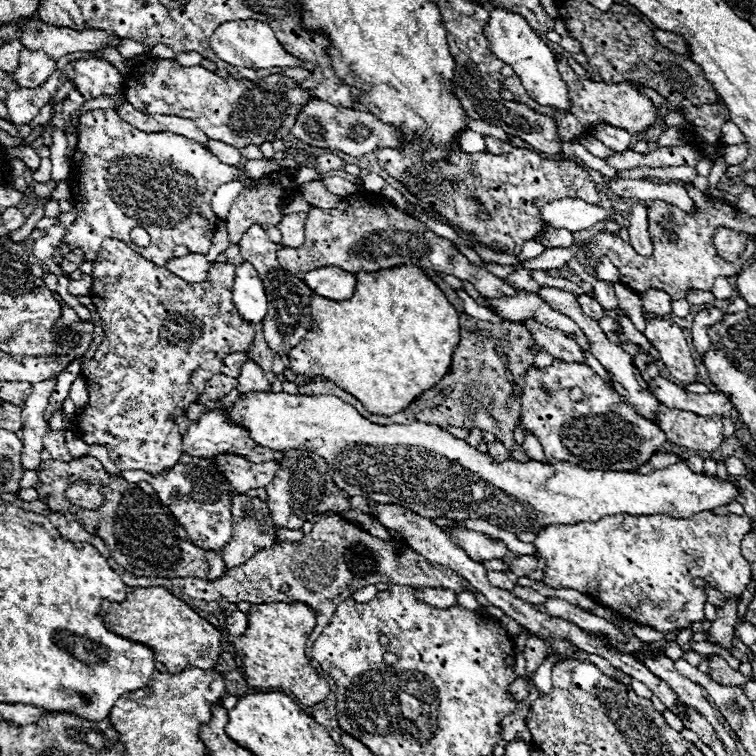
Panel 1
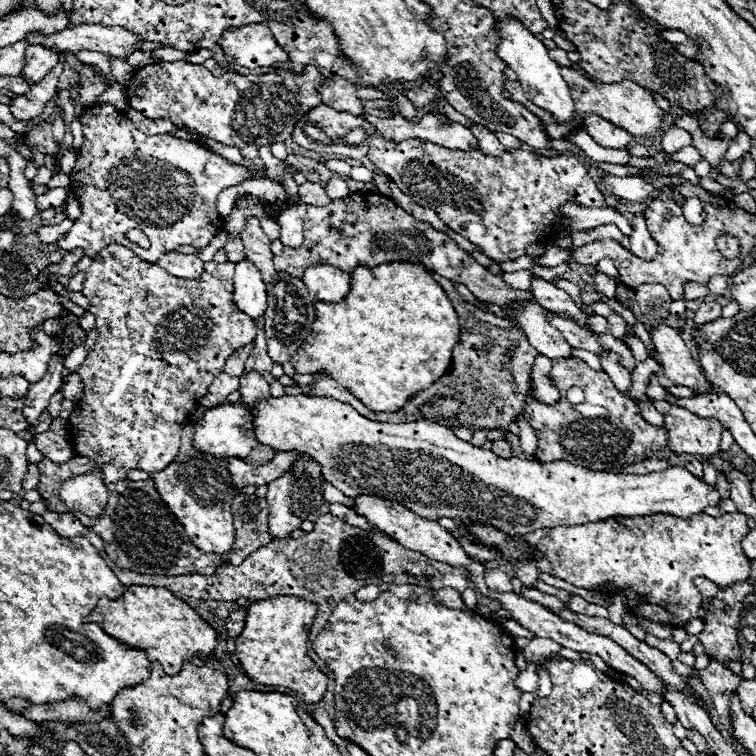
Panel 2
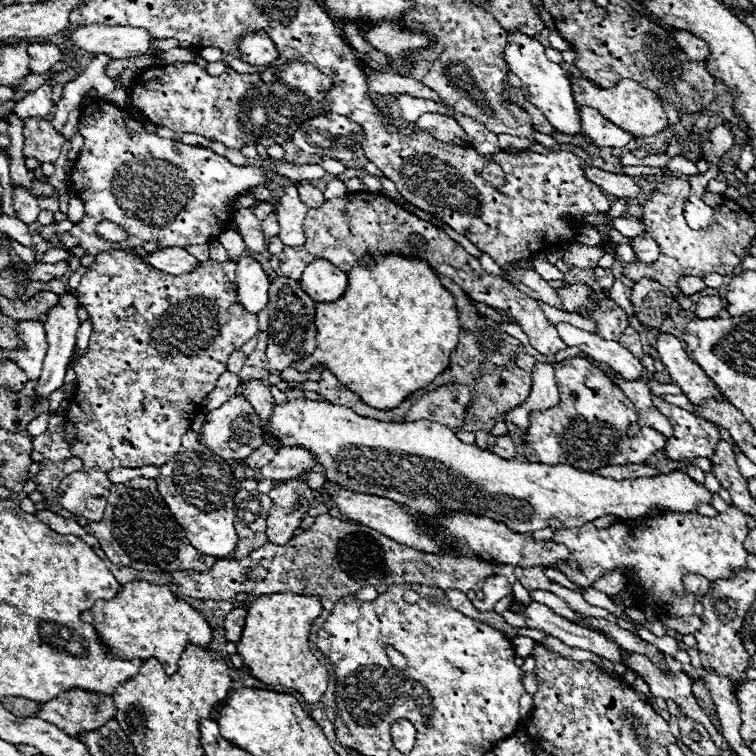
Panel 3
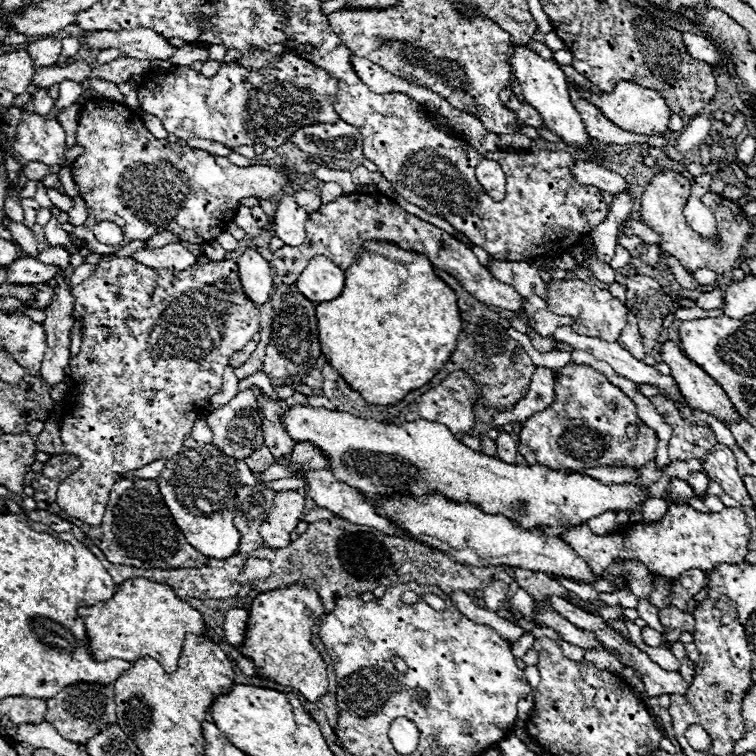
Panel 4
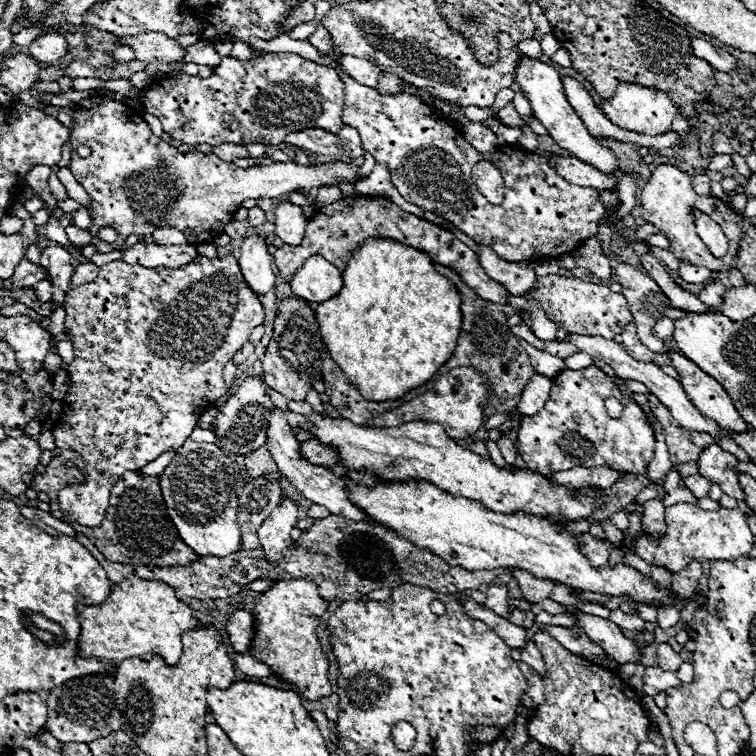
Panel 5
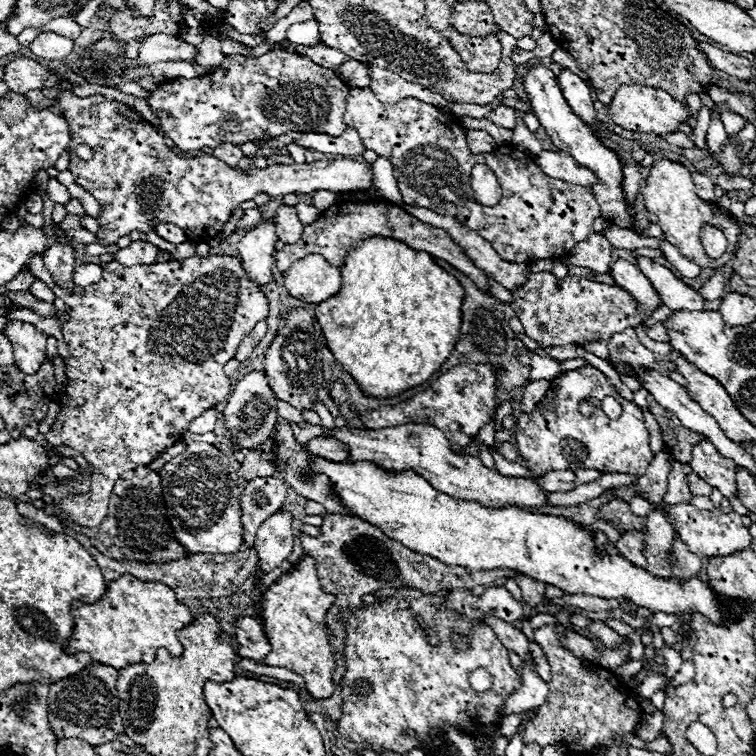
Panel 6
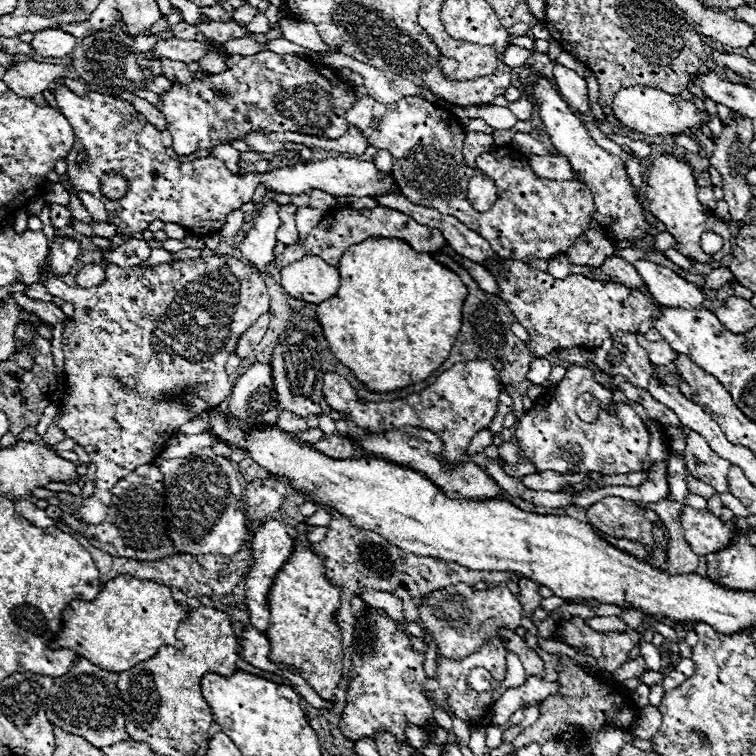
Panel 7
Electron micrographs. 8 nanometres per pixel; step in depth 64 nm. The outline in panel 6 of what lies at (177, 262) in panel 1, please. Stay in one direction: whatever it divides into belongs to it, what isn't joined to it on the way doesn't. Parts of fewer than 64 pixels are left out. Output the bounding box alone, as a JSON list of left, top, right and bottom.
[114,242,196,266]

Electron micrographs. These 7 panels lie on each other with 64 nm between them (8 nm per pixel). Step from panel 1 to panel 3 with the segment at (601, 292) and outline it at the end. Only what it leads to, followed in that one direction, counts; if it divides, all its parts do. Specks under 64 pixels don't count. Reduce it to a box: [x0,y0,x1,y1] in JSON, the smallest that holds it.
[594,268,614,290]

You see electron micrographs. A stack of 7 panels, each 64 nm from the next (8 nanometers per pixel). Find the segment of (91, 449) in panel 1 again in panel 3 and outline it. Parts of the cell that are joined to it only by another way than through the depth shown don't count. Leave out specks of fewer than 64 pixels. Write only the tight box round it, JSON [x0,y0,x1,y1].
[108,468,160,484]

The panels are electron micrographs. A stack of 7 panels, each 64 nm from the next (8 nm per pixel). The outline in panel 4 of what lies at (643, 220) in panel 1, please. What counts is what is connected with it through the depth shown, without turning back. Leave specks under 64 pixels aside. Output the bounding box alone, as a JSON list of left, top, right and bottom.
[640,244,660,268]

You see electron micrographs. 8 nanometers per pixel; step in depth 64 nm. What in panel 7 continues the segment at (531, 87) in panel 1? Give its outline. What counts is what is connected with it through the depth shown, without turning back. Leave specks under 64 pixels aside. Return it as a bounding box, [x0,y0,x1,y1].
[532,74,648,240]

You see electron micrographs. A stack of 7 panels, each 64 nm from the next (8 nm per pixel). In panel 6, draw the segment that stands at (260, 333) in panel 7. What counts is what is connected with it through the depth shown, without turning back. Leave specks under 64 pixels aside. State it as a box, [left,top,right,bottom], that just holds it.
[236,320,266,362]

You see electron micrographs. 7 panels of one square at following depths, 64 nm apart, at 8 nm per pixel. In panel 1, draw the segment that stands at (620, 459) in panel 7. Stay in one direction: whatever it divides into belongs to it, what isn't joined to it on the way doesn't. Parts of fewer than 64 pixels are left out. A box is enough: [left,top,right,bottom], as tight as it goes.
[518,360,666,472]

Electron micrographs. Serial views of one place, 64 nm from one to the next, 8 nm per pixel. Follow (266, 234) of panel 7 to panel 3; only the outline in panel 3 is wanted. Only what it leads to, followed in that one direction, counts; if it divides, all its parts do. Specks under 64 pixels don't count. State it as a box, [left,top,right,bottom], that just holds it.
[236,256,270,314]

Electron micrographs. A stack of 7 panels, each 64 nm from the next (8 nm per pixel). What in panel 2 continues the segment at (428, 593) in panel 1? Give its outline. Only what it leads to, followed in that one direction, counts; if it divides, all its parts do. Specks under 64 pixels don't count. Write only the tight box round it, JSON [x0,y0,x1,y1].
[432,588,466,610]

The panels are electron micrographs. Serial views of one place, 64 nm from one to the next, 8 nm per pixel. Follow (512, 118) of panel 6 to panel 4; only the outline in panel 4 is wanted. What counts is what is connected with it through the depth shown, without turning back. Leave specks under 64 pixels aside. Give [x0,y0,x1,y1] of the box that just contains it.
[506,94,546,128]

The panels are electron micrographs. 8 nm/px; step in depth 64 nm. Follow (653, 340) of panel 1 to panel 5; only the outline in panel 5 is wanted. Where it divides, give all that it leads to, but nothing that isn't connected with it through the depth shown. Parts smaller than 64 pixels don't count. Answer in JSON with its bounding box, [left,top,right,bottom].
[668,350,748,432]

